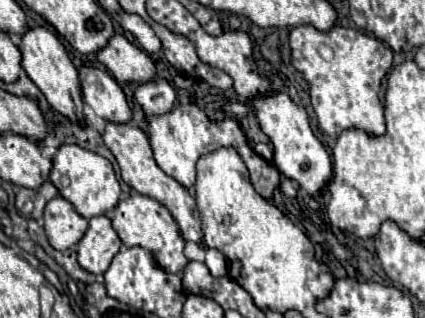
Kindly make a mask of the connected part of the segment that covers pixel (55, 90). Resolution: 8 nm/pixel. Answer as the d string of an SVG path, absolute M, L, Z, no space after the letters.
M34 26L28 28L20 36L20 54L24 58L22 68L30 76L30 80L40 88L40 92L46 96L50 106L70 118L72 122L82 124L84 122L84 112L82 112L82 96L80 96L80 84L78 84L78 72L68 58L66 48L58 40L54 32L50 32L46 26Z

